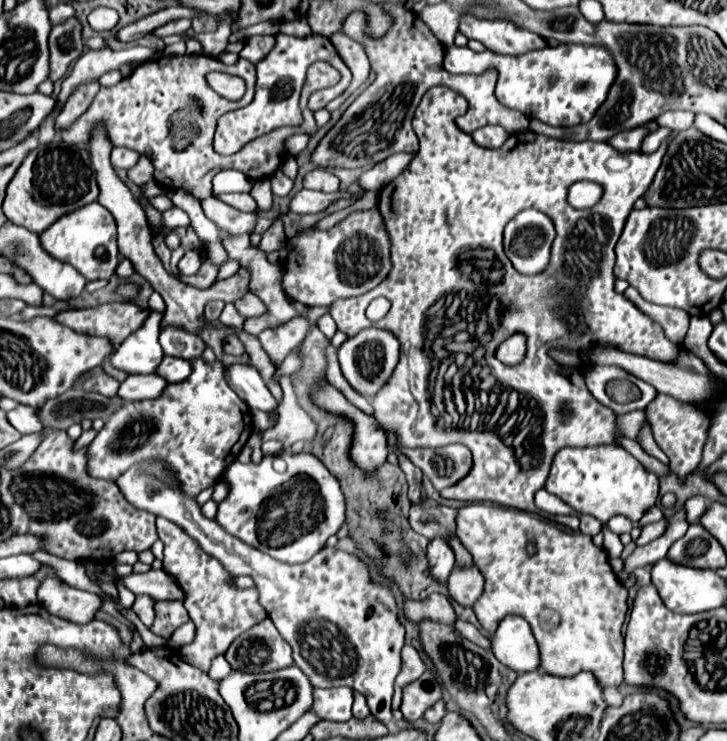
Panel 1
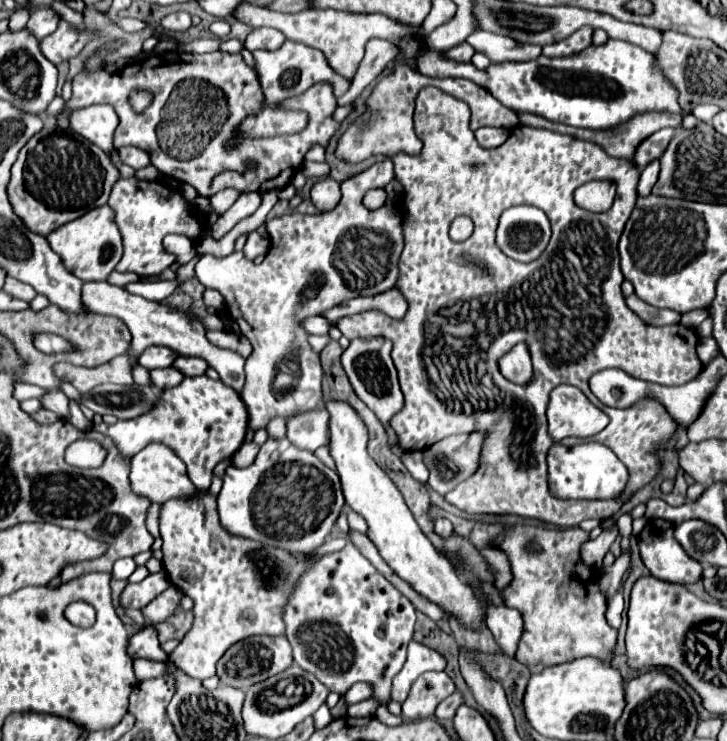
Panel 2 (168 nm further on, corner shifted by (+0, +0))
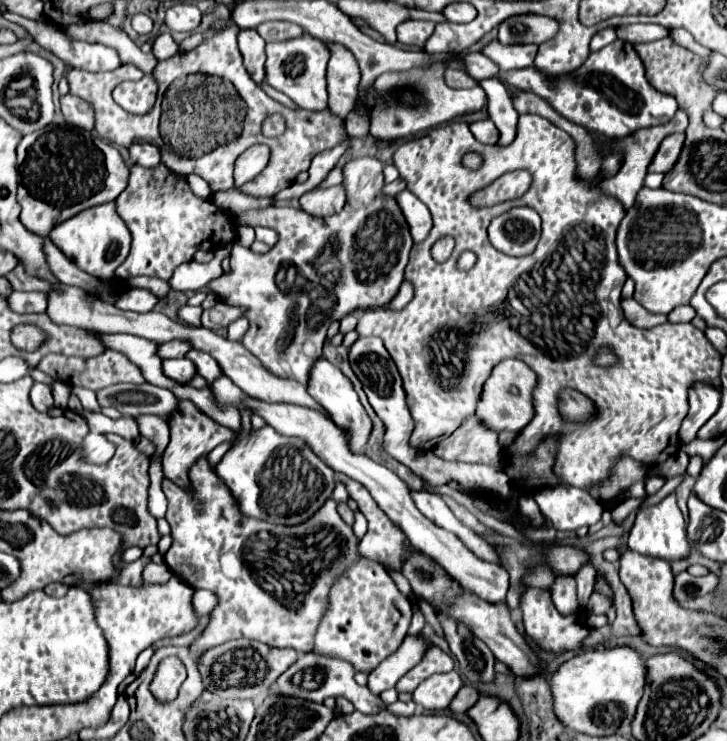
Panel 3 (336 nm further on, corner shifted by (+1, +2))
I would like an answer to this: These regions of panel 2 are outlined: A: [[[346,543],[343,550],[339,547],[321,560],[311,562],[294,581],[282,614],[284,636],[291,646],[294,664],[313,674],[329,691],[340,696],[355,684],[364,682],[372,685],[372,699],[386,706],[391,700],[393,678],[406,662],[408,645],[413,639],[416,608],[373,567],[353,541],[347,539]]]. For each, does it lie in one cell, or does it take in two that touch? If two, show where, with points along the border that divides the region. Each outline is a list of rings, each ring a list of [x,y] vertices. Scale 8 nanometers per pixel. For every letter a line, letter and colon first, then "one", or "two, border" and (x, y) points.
A: one

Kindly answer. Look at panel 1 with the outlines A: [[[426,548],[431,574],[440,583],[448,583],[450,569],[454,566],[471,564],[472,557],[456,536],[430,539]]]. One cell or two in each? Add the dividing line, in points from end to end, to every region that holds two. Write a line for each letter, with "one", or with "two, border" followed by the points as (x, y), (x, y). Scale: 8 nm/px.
A: two, border (446, 538), (451, 546), (454, 559), (458, 563)

